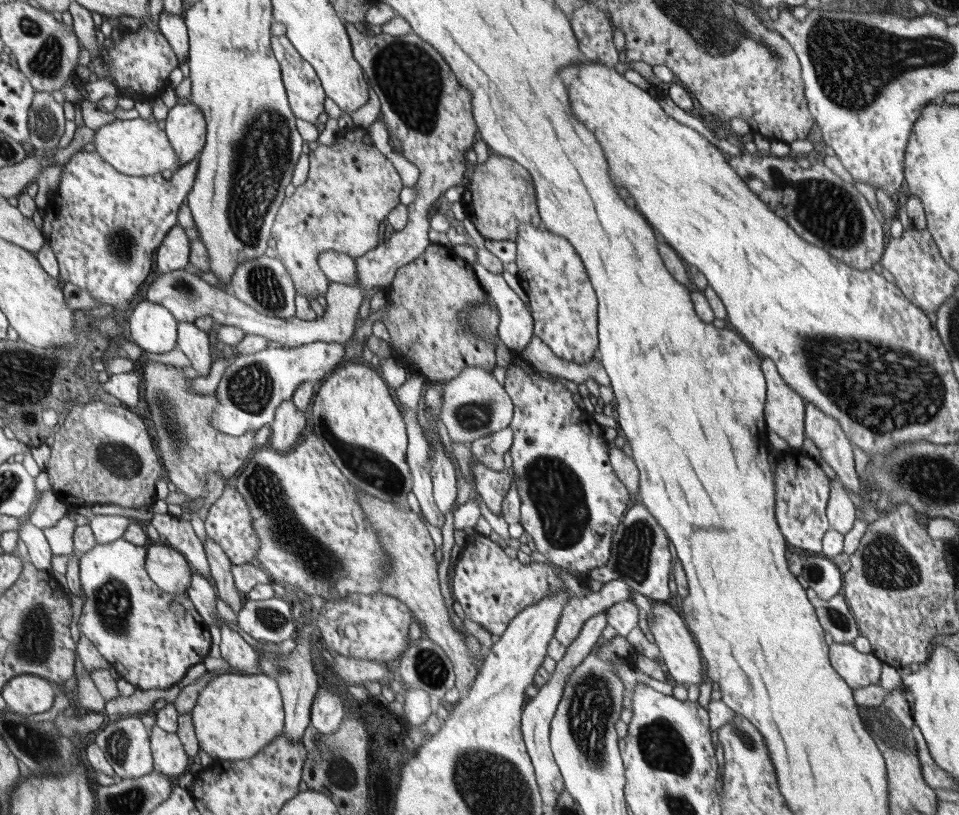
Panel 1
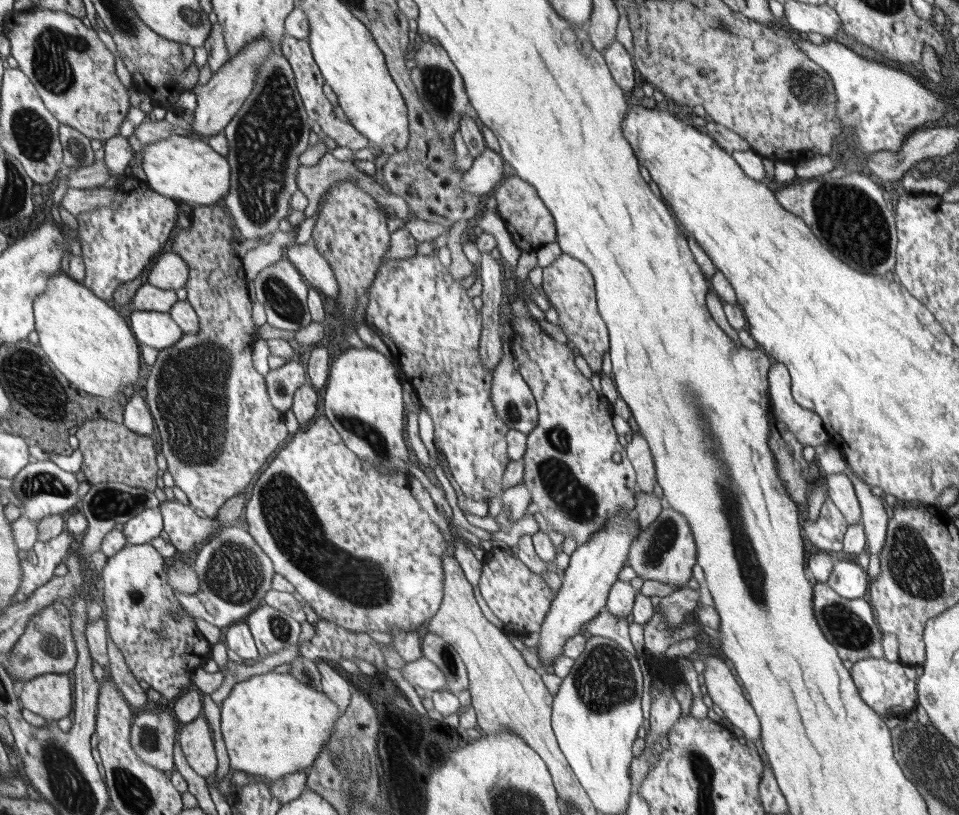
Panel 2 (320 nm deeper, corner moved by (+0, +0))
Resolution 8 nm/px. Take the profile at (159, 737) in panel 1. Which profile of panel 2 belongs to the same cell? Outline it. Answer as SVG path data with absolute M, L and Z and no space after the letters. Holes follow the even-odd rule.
M204 714L186 723L178 734L180 747L188 764L204 778L216 772L218 760L213 731Z

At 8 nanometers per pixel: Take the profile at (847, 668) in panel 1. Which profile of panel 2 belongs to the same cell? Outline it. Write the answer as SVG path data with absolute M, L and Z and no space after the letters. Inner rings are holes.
M863 658L853 664L850 676L862 697L862 700L878 714L889 714L905 718L918 706L916 681L912 681L904 673L899 661L890 662L885 658Z

